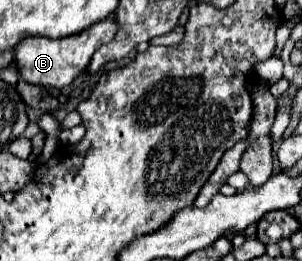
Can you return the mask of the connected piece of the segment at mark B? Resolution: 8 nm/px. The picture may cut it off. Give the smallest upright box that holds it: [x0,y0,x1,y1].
[16,16,118,88]

